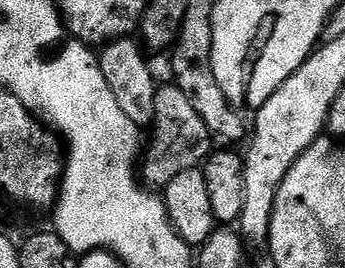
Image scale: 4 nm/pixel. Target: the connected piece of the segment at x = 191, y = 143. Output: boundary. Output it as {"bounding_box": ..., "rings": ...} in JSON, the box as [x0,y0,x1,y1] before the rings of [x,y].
{"bounding_box":[139,86,215,190],"rings":[[[175,86],[168,87],[158,87],[155,94],[155,118],[151,125],[153,141],[150,144],[148,141],[139,160],[140,179],[144,187],[150,190],[164,190],[178,174],[183,174],[183,170],[204,165],[215,148],[215,138],[209,133],[207,122],[199,118],[187,94]]]}

